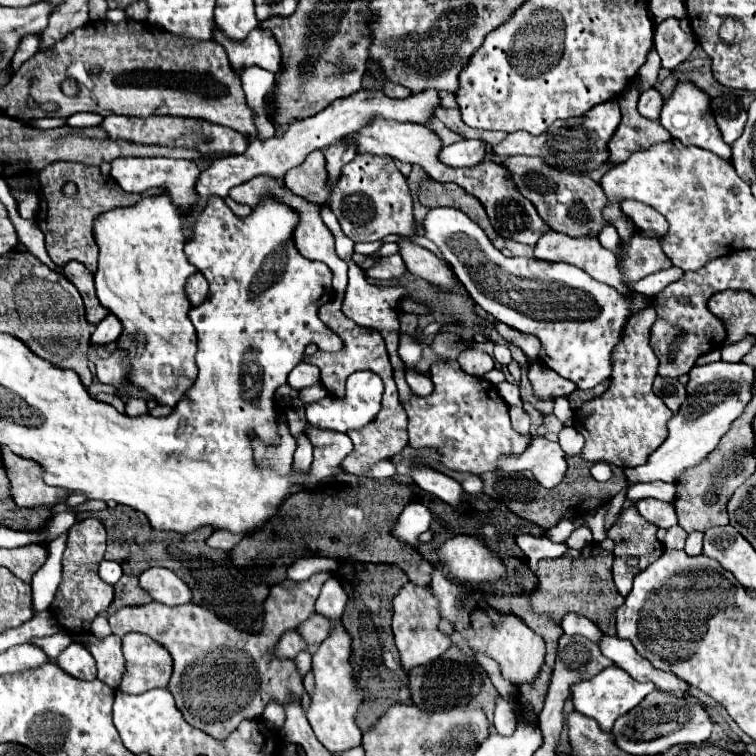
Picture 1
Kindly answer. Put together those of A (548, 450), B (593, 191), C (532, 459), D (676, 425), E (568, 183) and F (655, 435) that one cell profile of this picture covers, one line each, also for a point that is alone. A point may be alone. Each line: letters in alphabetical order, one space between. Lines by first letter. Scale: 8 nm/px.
A C
B E
D
F

